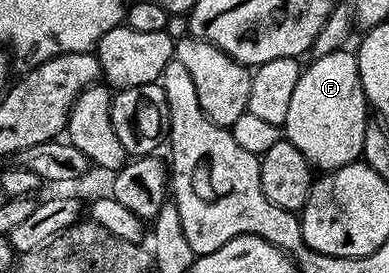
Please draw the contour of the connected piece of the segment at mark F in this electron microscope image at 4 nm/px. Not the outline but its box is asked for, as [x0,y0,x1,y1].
[283,49,369,171]

